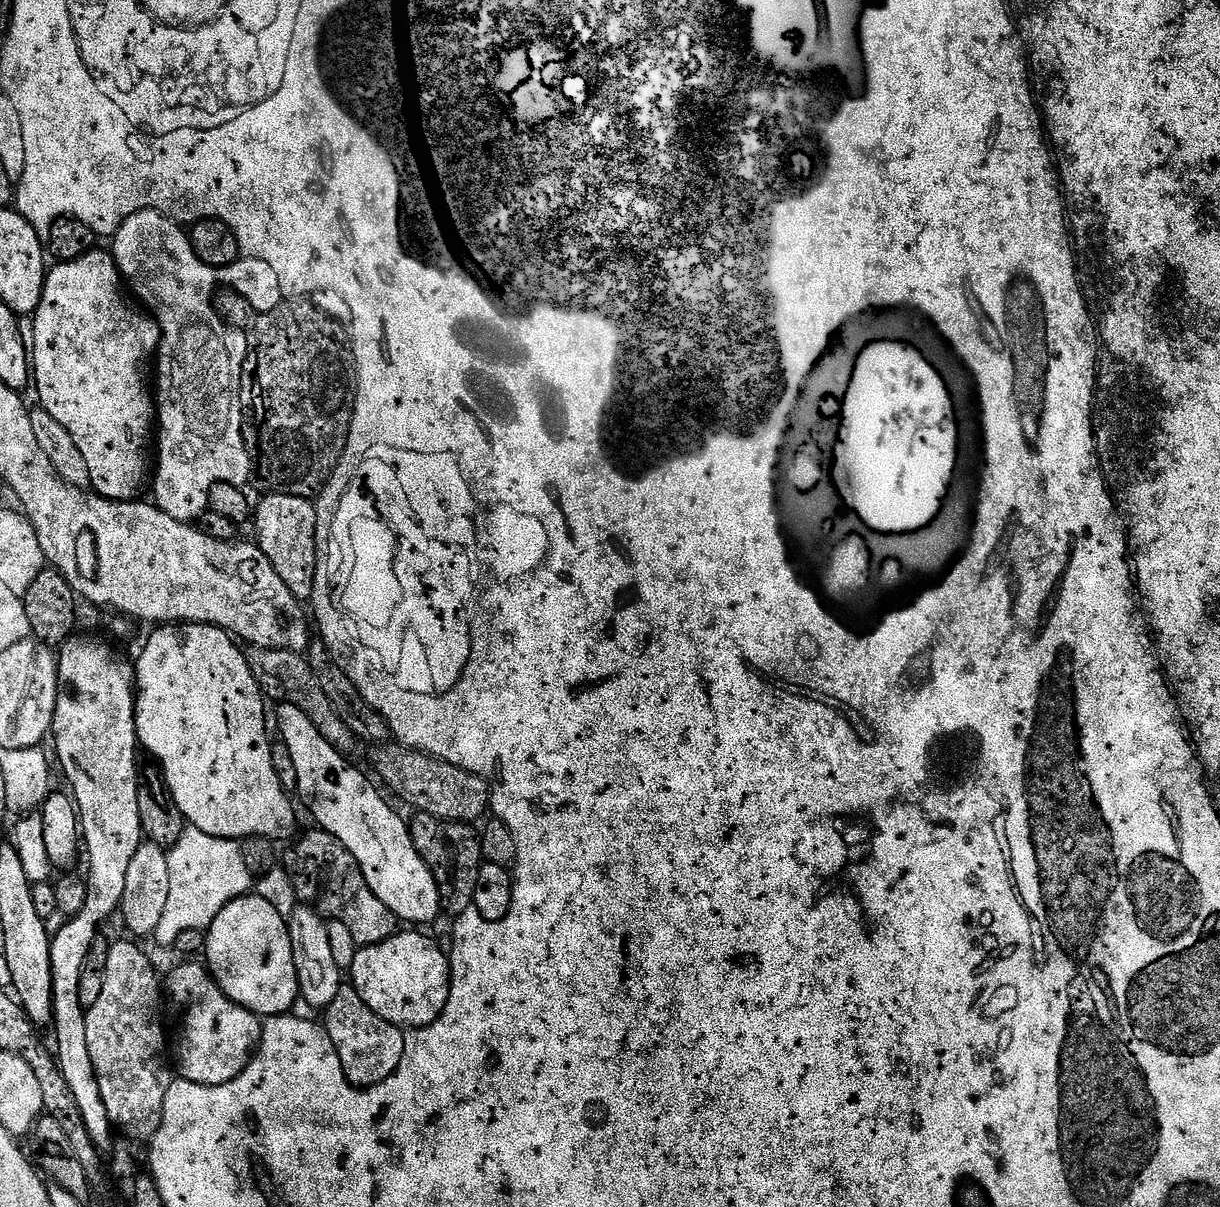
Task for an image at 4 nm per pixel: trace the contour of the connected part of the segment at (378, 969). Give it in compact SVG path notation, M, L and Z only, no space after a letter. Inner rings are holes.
M408 930L412 932L397 931L386 942L381 944L369 944L357 951L354 962L350 969L352 975L351 987L362 998L378 1018L386 1018L386 1022L396 1024L398 1027L411 1030L414 1028L425 1028L444 1013L446 1002L450 998L450 986L452 985L452 965L449 957L431 940L423 936L423 931Z

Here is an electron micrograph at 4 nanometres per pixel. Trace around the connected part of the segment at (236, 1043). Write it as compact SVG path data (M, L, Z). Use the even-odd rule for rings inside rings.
M203 963L200 964L180 964L172 973L169 974L168 980L166 976L166 996L172 999L172 1016L176 1019L176 1036L174 1032L174 1040L180 1043L180 1072L179 1075L183 1079L189 1080L190 1082L198 1082L199 1084L205 1084L206 1086L218 1086L219 1084L225 1084L230 1082L234 1078L238 1078L238 1074L242 1074L242 1070L248 1063L251 1062L252 1057L260 1043L260 1030L262 1027L261 1017L257 1016L256 1013L246 1010L241 1004L235 1004L230 997L222 991L216 985L216 980L212 977L211 971Z

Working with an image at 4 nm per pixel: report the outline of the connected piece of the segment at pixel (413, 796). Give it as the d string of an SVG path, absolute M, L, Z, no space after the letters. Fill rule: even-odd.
M389 742L377 747L375 752L376 772L384 779L383 787L389 793L392 791L404 796L405 802L413 804L417 813L425 812L434 818L470 825L475 825L476 820L482 819L487 812L489 815L490 785L483 776L462 770L437 756L431 756L429 752L405 748L399 742Z

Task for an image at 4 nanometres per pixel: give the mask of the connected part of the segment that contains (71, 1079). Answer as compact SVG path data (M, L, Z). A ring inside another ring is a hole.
M50 950L53 1023L56 1028L54 1055L56 1065L62 1070L62 1078L66 1078L66 1086L70 1086L70 1094L74 1094L74 1102L78 1102L78 1110L82 1110L85 1118L104 1118L106 1102L102 1102L102 1090L98 1090L94 1062L90 1062L90 1049L86 1046L86 1000L80 997L80 987L84 984L84 967L89 960L87 956L56 956L56 952Z

